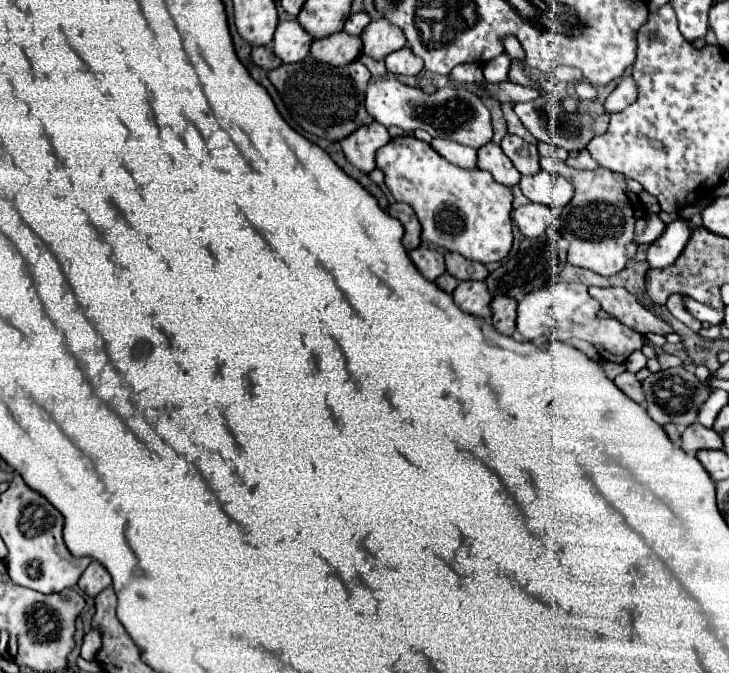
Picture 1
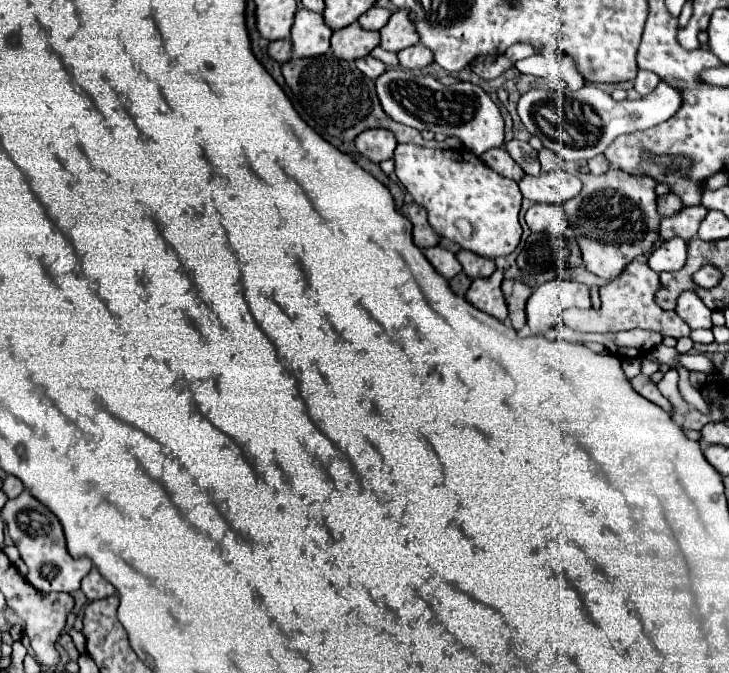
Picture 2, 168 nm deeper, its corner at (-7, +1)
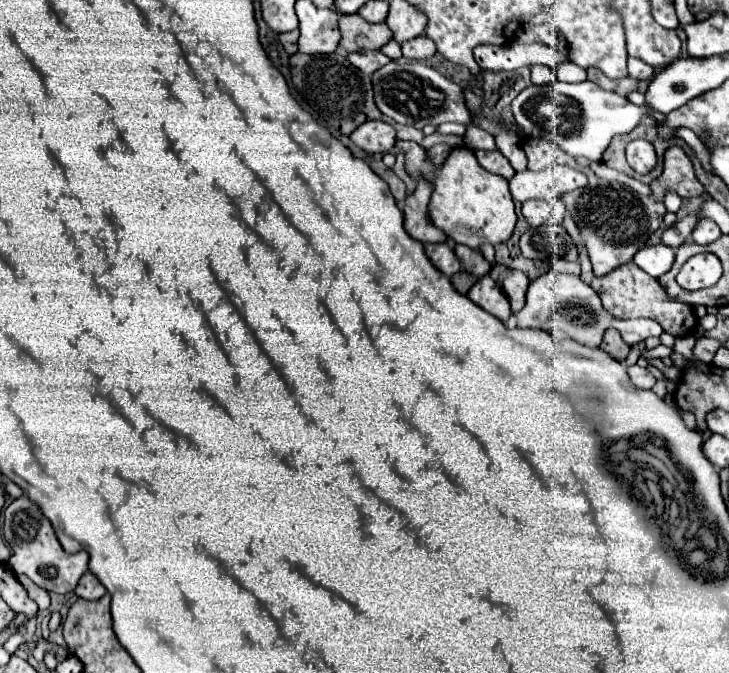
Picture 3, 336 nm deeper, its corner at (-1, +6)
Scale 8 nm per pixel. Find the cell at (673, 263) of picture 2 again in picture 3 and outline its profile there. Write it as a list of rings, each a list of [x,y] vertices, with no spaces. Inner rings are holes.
[[[664,244],[646,246],[634,256],[634,264],[652,278],[660,278],[662,274],[666,274],[672,268],[672,262],[674,262],[674,250]]]

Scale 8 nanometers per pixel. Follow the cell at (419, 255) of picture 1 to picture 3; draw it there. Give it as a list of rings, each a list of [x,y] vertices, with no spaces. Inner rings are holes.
[[[426,244],[424,248],[426,248],[426,256],[432,260],[432,264],[448,278],[462,268],[462,262],[456,258],[454,250],[448,244]]]

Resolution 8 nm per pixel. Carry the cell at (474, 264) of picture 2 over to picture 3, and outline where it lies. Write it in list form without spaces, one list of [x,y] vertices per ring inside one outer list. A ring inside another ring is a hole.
[[[456,244],[454,252],[456,252],[456,256],[460,258],[460,262],[464,264],[464,270],[470,272],[470,274],[474,274],[474,276],[478,276],[478,278],[486,276],[486,274],[490,272],[490,268],[492,268],[490,262],[488,262],[478,250],[474,250],[474,248]]]

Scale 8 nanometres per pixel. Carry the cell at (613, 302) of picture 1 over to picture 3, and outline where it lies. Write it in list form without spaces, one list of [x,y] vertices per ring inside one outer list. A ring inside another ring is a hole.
[[[634,262],[612,270],[612,274],[594,278],[592,288],[602,298],[604,308],[608,308],[608,312],[612,312],[616,318],[652,318],[664,328],[664,332],[672,336],[684,336],[690,332],[694,334],[694,330],[698,328],[698,316],[694,308],[676,298],[670,298],[660,286],[660,282],[652,280],[652,276],[648,276],[646,272],[640,272]]]

